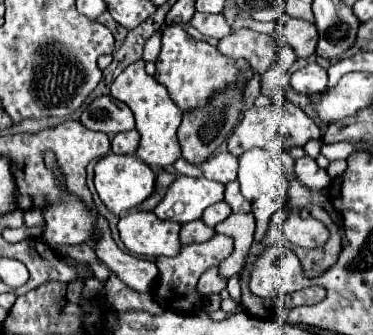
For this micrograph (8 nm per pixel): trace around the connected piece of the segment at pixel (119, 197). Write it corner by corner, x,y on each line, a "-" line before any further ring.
107,153
101,157
95,165
95,189
99,199
105,203
105,207
115,213
123,215
129,209
141,205
155,189
155,173
151,167
147,167
143,161
139,161
135,155
115,155

